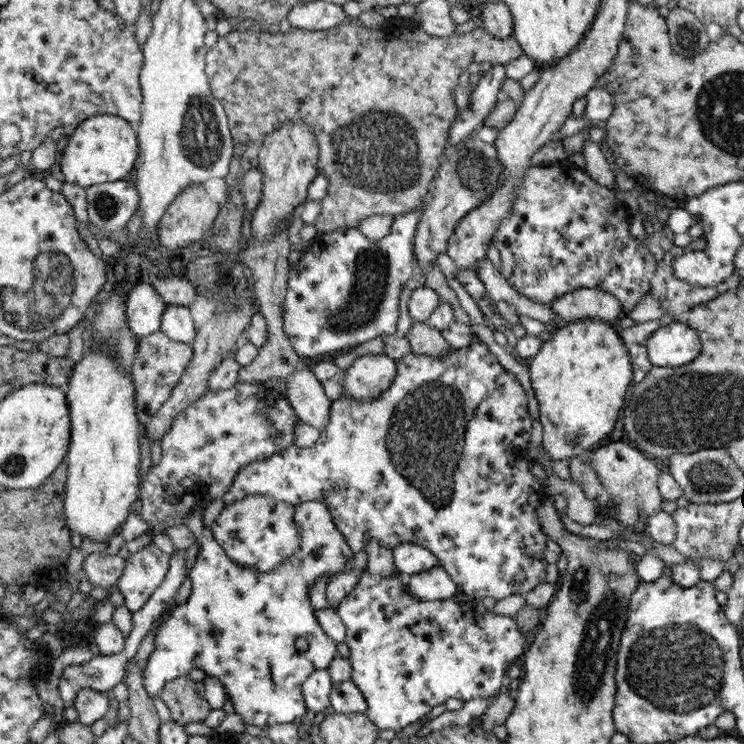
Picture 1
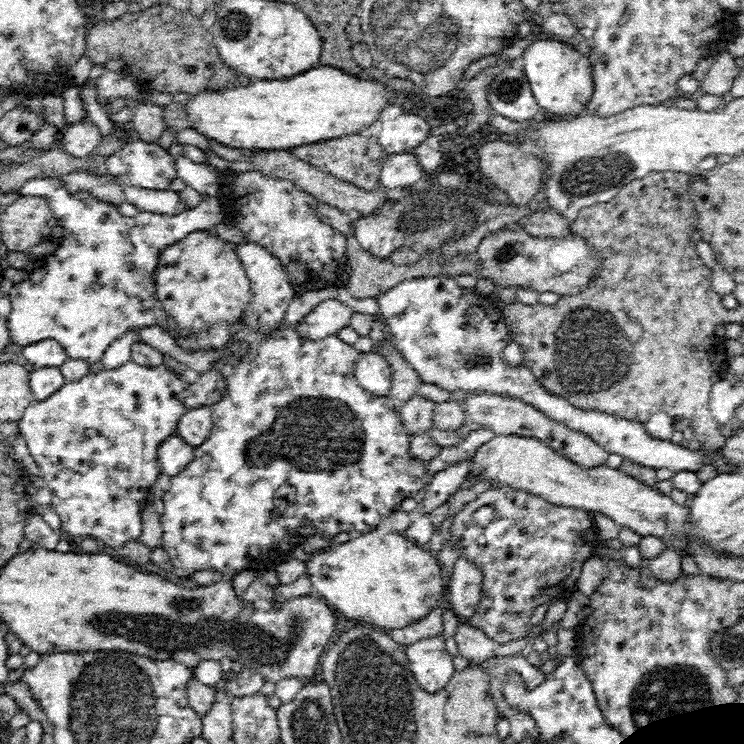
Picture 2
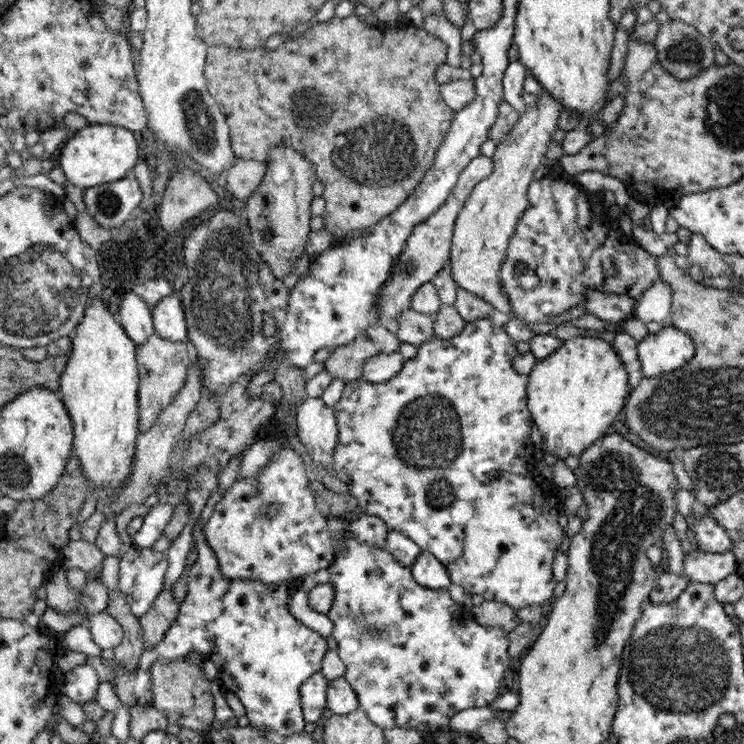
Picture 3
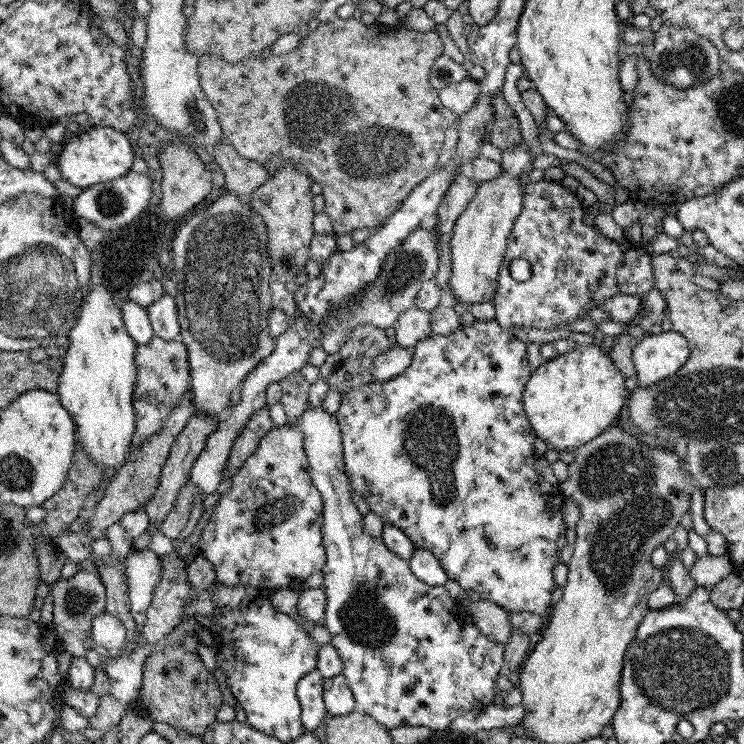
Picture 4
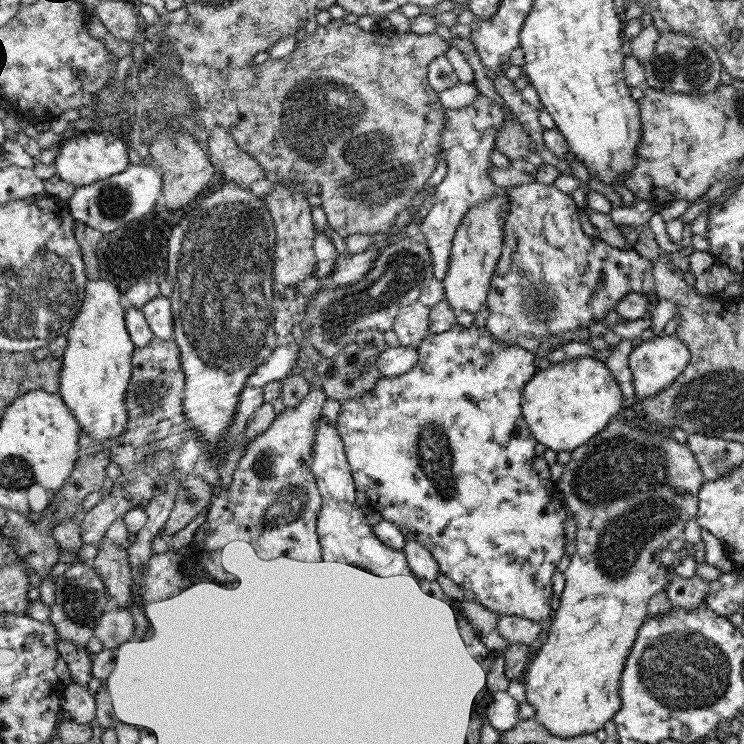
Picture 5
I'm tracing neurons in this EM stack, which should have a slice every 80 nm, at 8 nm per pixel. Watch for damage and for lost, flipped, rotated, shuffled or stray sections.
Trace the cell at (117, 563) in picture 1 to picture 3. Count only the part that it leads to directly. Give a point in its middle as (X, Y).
(80, 554)

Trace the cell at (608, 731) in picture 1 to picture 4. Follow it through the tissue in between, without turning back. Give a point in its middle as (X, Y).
(632, 496)

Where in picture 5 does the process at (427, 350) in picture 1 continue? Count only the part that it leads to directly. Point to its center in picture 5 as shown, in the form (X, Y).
(413, 324)

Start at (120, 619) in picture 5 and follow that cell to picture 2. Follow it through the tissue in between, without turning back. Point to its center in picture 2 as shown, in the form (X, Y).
(79, 140)

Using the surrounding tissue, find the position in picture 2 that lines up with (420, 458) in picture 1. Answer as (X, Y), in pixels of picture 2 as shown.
(292, 429)

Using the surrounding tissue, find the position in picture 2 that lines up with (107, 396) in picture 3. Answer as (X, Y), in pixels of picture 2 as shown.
(318, 112)

